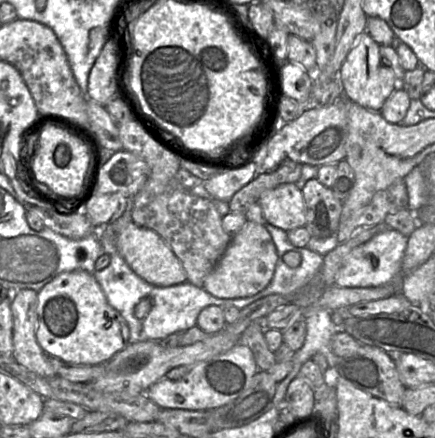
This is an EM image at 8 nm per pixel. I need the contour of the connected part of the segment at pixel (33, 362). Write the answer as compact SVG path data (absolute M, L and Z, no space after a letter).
M21 289L11 293L13 314L13 357L23 367L41 377L57 375L64 362L48 355L36 339L38 292Z

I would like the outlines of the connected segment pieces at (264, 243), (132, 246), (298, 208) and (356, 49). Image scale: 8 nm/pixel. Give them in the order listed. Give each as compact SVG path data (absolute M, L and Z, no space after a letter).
M247 221L242 229L232 236L215 268L206 277L203 288L213 296L223 299L253 296L270 283L276 263L276 247L265 225Z
M130 222L117 234L116 247L131 270L152 285L168 287L187 281L186 272L178 257L166 241L149 228Z
M296 183L281 184L265 191L259 204L265 220L286 232L306 224L303 193Z
M363 32L350 49L340 68L340 78L344 88L344 97L364 108L381 111L386 99L399 87L390 63L380 53L380 45L368 32Z

